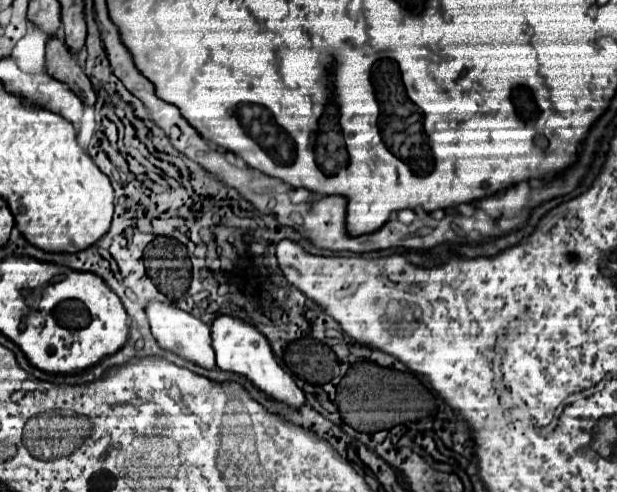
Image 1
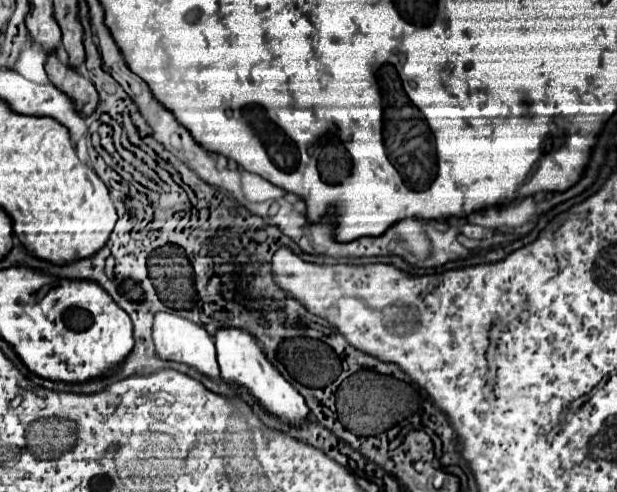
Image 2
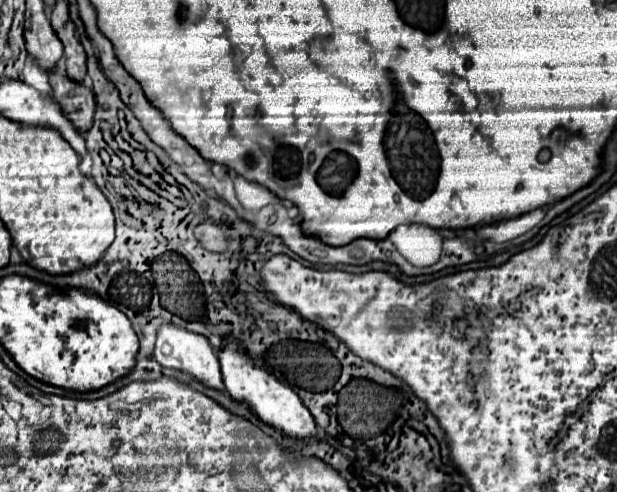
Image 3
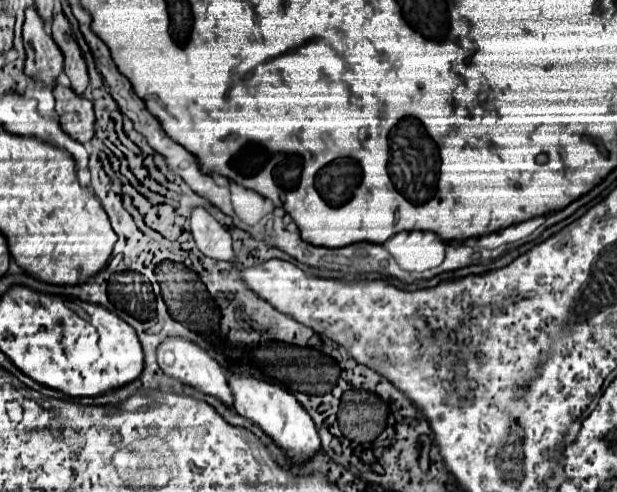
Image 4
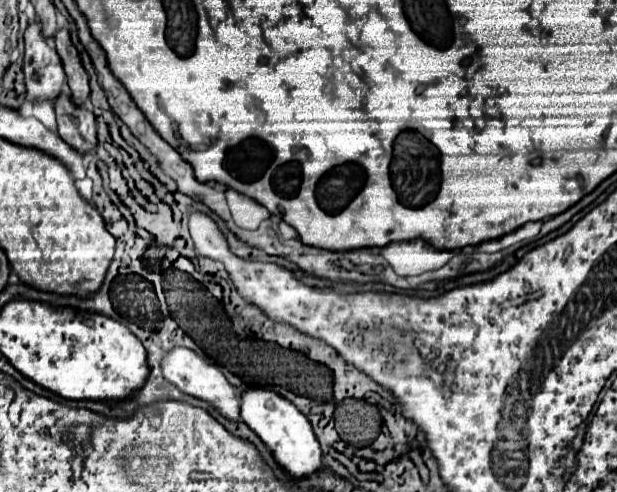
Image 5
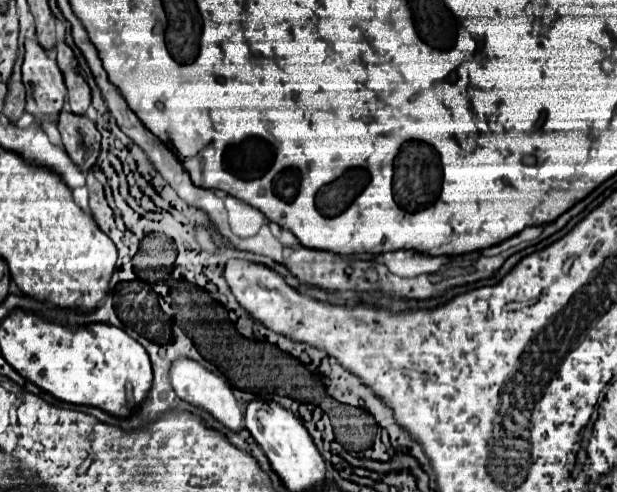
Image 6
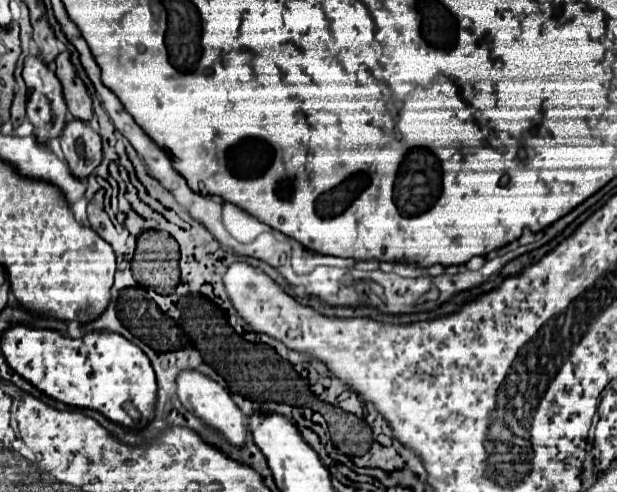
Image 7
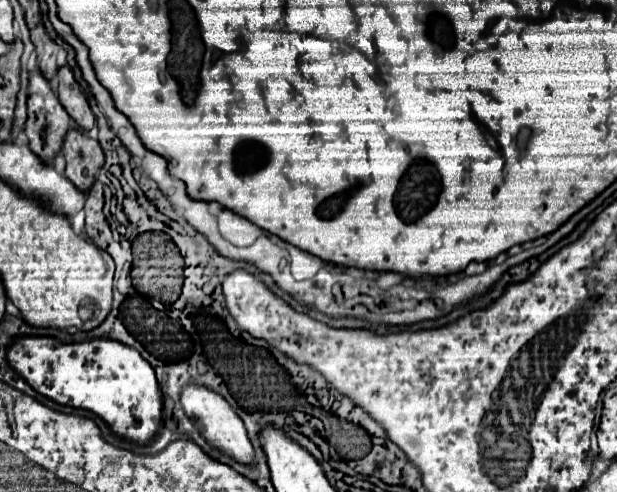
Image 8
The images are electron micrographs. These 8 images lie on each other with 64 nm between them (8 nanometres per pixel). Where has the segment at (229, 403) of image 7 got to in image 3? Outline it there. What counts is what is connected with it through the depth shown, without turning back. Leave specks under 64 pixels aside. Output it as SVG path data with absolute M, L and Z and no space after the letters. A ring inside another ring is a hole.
M162 322L162 326L158 328L156 334L156 350L154 350L154 358L166 366L166 368L178 368L184 370L188 374L192 374L194 378L198 378L200 382L204 382L210 388L218 388L224 390L222 384L222 374L220 374L220 362L218 356L210 344L210 340L202 334L196 334L192 330L186 330L182 326L170 324L170 322Z

